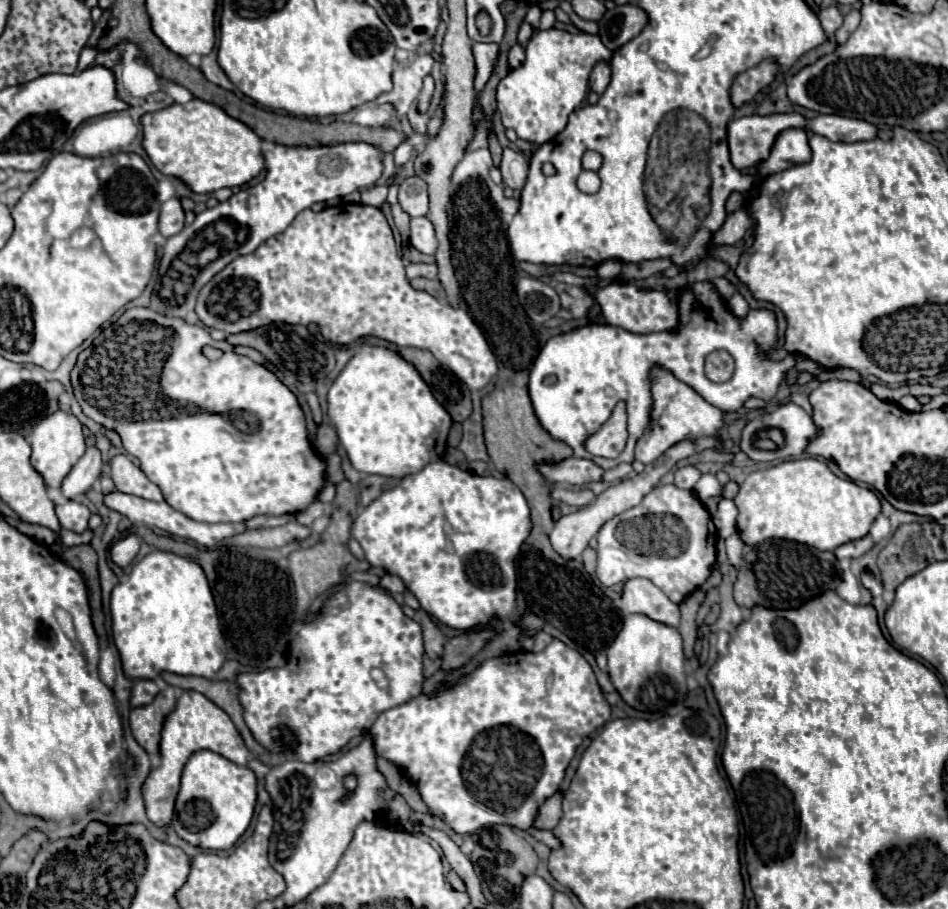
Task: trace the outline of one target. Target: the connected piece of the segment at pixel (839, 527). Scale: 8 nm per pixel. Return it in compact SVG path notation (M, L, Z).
M814 457L784 461L770 469L750 473L746 481L740 485L734 503L740 513L736 517L738 535L750 547L756 547L764 539L788 539L788 541L810 545L818 551L834 551L838 545L844 545L852 539L862 539L870 531L874 519L880 513L880 501L870 489L856 485L854 481L836 477L830 471L830 467L826 467L824 461Z

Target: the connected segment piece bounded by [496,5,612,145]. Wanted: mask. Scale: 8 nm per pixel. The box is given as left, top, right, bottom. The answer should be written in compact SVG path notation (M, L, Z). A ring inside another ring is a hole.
M532 5L528 9L526 21L534 27L534 35L528 41L528 57L515 70L511 70L496 87L496 103L502 115L502 125L514 129L524 141L546 143L558 135L568 121L568 115L584 101L588 91L588 75L592 67L600 61L610 63L612 53L602 45L598 35L584 32L568 33L558 29L538 31L540 9Z

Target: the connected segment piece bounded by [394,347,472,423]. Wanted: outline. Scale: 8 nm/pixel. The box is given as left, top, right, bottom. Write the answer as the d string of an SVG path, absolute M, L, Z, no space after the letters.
M394 347L404 359L408 359L422 375L422 379L430 385L436 399L444 405L450 417L458 423L466 421L472 415L472 393L470 389L444 365L440 365L434 355L426 349L414 347Z

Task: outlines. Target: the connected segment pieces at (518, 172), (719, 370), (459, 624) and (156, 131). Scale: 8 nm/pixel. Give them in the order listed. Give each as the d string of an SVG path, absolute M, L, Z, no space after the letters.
M504 147L500 171L502 171L504 185L510 191L516 191L516 189L520 191L528 179L528 161L524 159L524 155L520 151Z
M712 351L706 357L706 377L710 381L726 381L734 373L734 359L728 351Z
M436 461L420 473L406 475L398 487L384 491L364 507L354 521L352 537L362 545L370 565L404 579L404 585L416 595L426 613L452 629L470 631L512 615L516 601L514 561L530 531L532 519L526 497L510 479L480 477L450 463Z
M192 99L184 105L174 103L166 109L146 113L142 117L144 125L144 141L142 147L146 149L152 165L162 171L164 175L180 177L194 193L214 193L222 187L240 187L248 181L252 181L262 169L264 169L264 155L262 155L262 139L242 121L230 117L222 107L202 101L202 99Z

